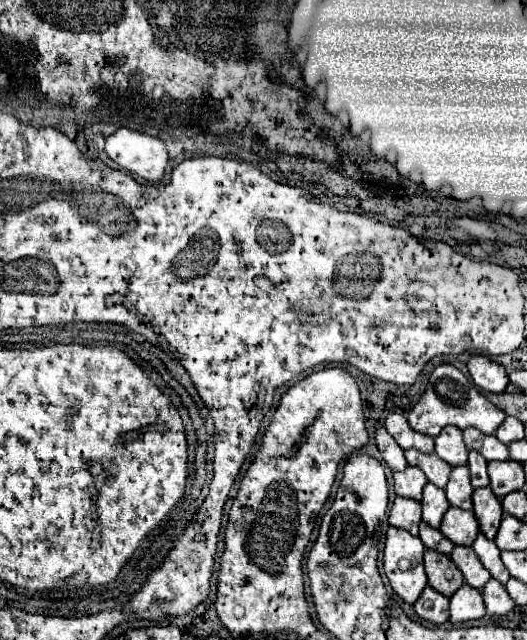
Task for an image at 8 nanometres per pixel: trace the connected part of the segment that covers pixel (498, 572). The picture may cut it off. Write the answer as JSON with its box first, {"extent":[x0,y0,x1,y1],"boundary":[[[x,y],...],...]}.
{"extent":[473,532,511,584],"boundary":[[[479,532],[479,536],[475,538],[473,542],[473,550],[477,552],[481,564],[485,564],[485,568],[491,572],[491,576],[503,584],[507,584],[507,580],[511,578],[509,576],[509,570],[503,566],[501,562],[501,550],[497,548],[497,544],[493,540],[487,540],[485,534]]]}

